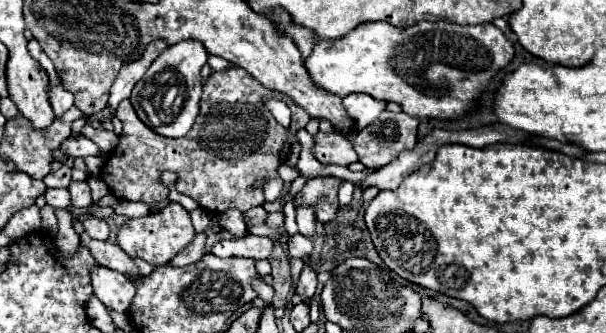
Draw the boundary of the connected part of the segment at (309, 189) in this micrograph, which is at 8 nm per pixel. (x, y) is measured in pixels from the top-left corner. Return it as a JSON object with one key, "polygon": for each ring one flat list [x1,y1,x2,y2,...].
{"polygon":[[314,177,308,179,306,185,296,193,294,207,312,207,318,223,334,221,338,213,338,183,336,177]]}

